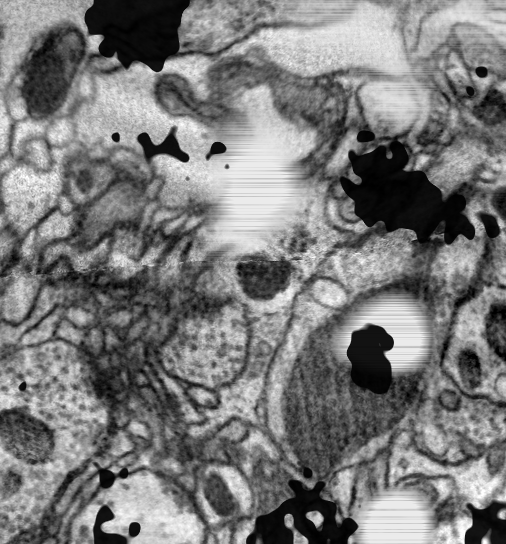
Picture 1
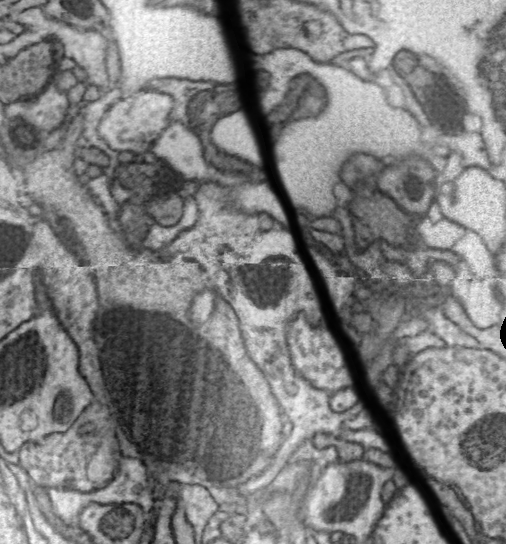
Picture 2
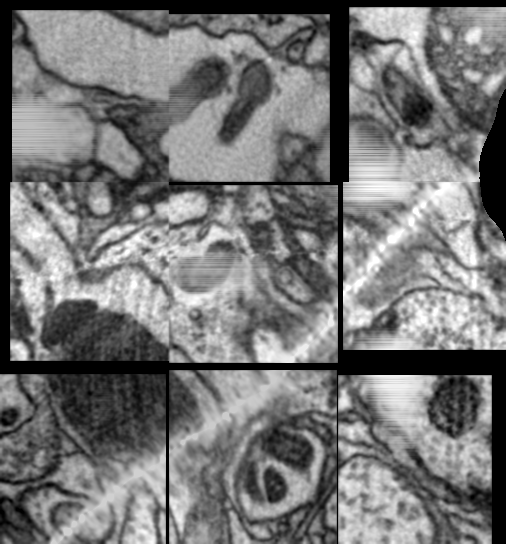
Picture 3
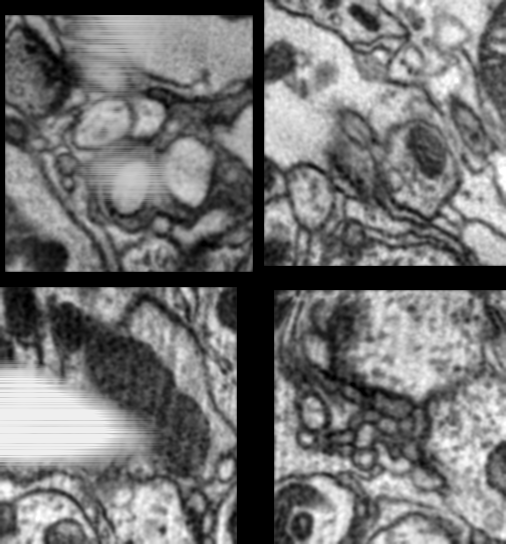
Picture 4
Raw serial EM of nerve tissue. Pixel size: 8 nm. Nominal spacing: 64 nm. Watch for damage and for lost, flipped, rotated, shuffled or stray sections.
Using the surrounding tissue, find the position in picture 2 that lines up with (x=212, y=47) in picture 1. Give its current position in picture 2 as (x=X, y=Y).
(x=265, y=51)

